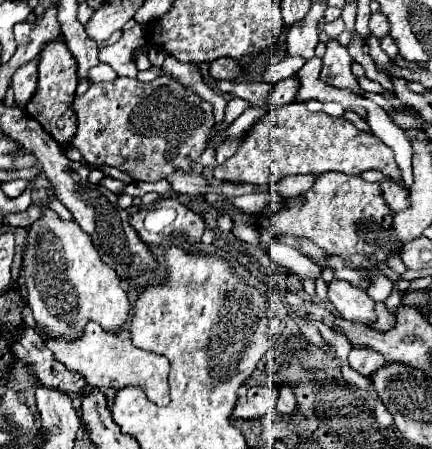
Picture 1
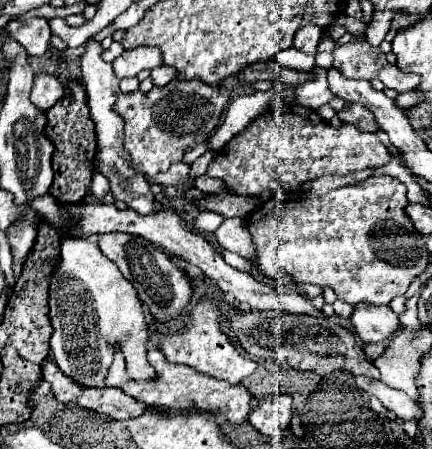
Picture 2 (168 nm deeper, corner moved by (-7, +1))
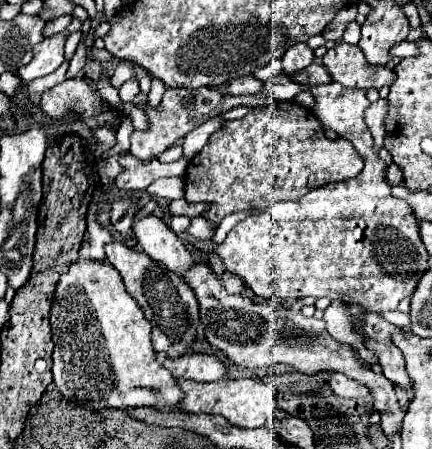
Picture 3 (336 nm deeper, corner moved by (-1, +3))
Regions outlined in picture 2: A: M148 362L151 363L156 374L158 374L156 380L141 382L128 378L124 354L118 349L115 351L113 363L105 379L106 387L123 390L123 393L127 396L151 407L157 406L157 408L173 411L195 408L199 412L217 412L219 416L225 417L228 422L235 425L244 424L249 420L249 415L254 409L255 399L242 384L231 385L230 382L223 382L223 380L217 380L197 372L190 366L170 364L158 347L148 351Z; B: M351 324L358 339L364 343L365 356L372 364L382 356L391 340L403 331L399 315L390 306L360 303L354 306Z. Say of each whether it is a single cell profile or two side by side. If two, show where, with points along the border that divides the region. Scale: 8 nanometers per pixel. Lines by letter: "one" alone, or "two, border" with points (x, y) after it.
A: one
B: two, border (400, 323), (385, 339), (364, 345)

